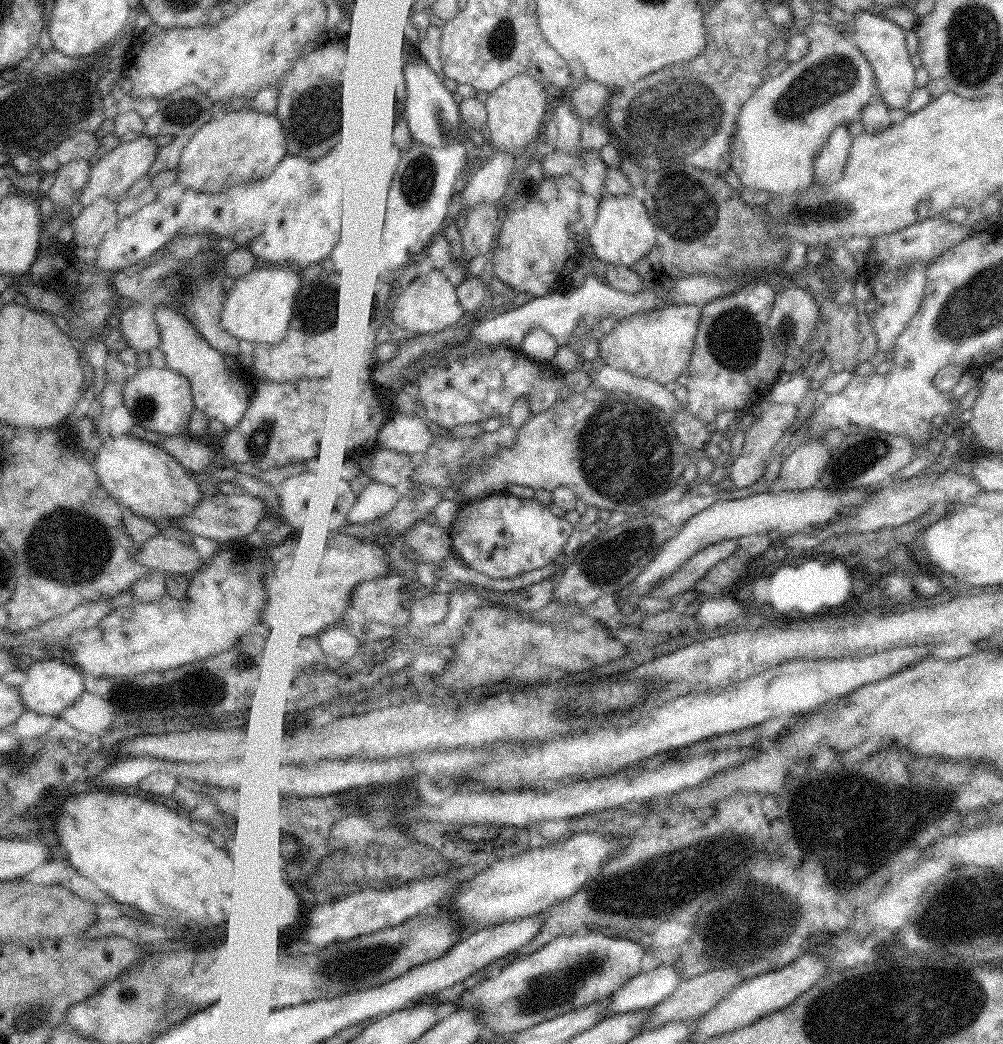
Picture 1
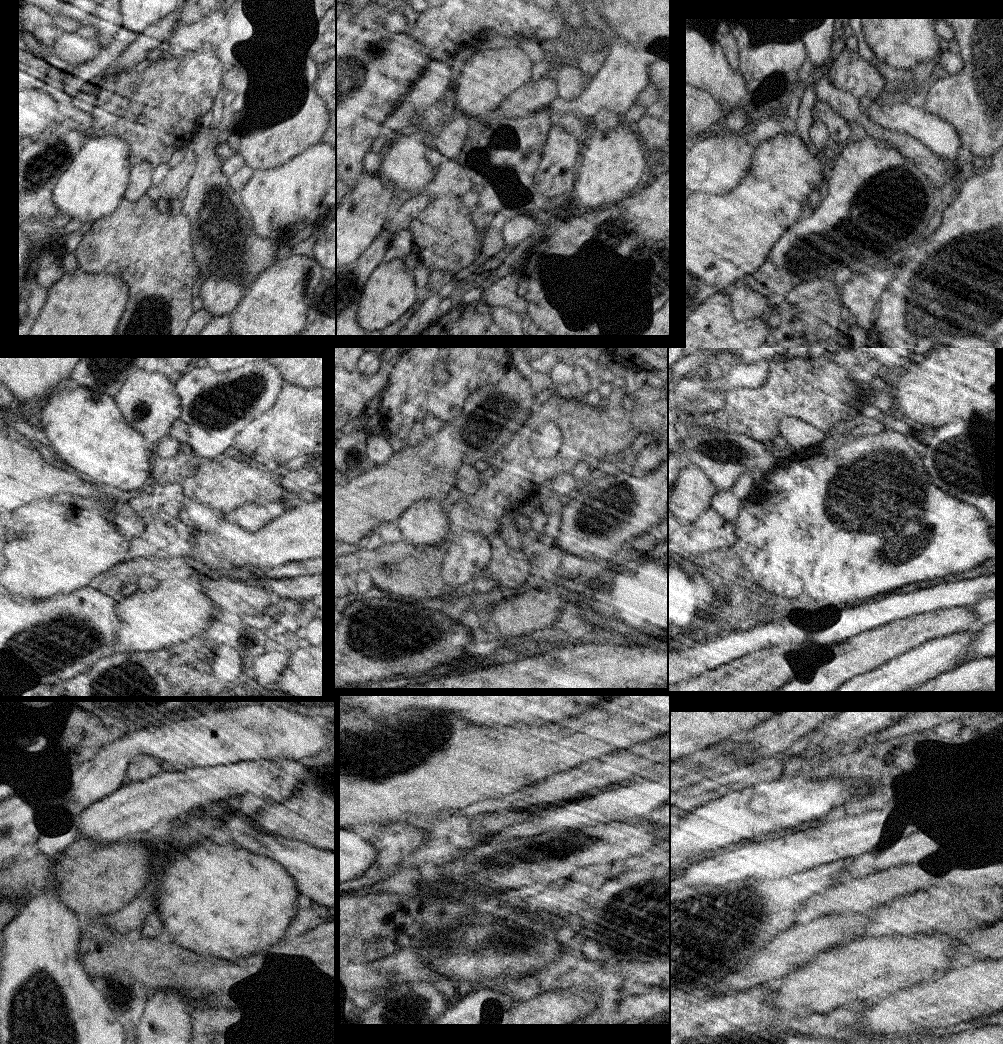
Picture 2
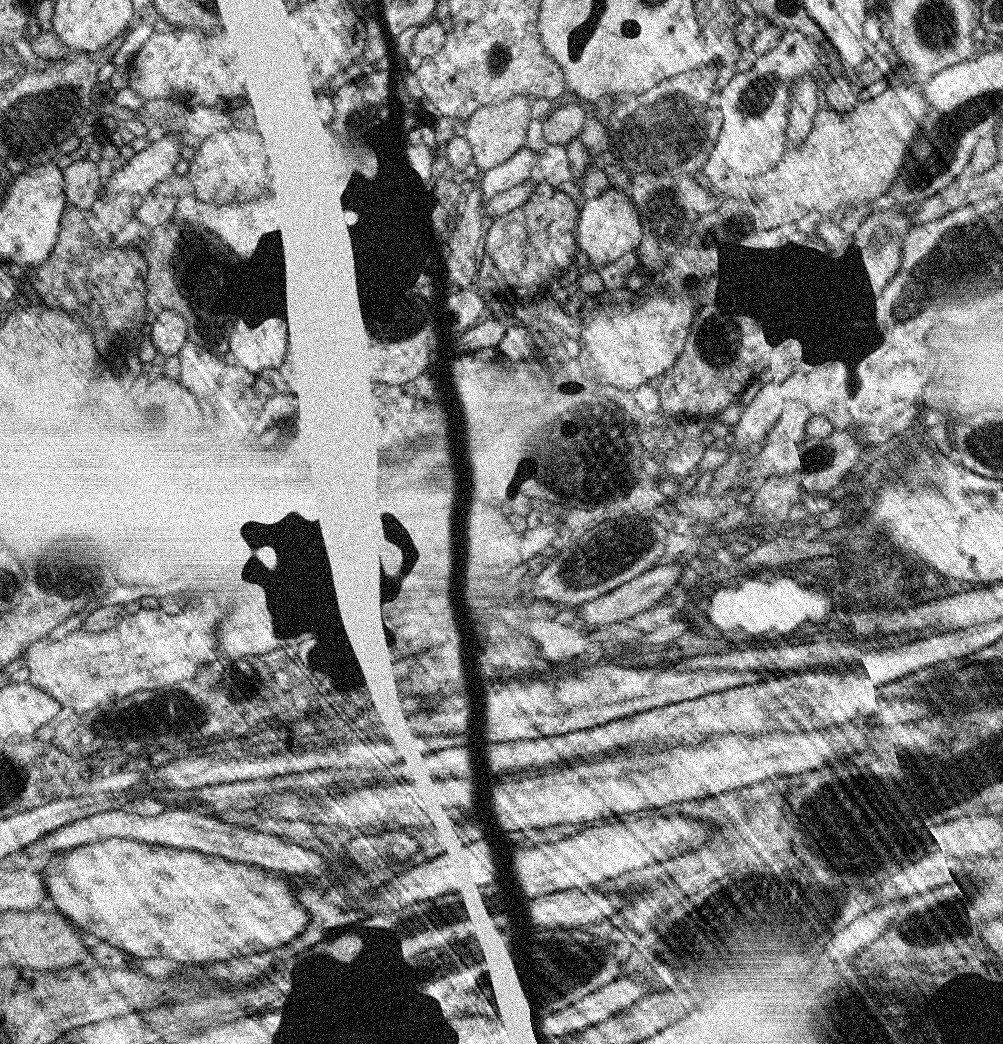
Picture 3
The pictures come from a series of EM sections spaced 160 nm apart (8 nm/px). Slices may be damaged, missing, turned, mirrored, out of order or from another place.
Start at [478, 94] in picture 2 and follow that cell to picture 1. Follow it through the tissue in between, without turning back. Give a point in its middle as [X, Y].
[514, 115]

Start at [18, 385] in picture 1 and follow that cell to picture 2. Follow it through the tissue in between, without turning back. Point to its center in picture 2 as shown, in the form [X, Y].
[77, 324]

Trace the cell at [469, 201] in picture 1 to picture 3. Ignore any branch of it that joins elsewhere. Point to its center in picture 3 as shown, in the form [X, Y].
[515, 173]

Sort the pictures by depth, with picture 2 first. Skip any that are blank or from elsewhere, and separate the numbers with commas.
2, 3, 1

